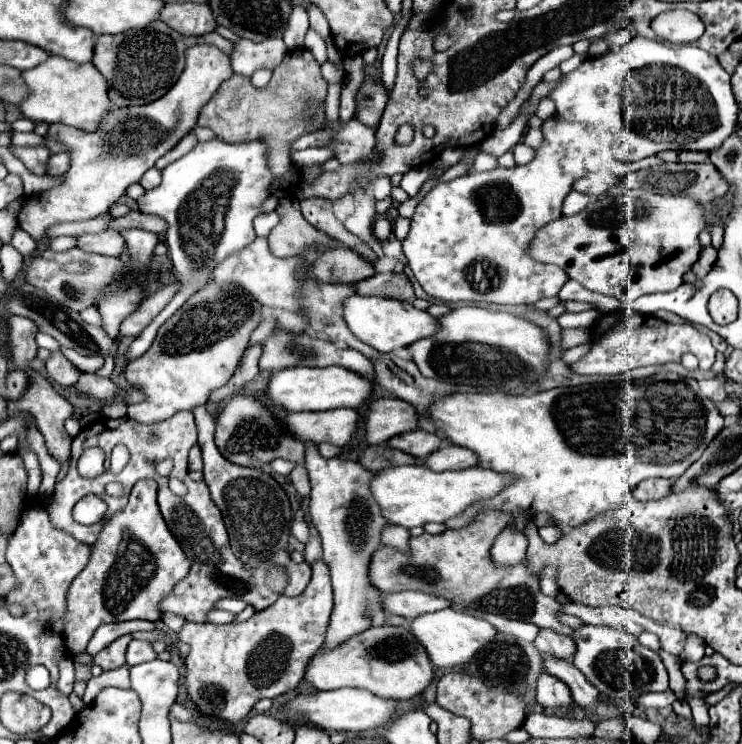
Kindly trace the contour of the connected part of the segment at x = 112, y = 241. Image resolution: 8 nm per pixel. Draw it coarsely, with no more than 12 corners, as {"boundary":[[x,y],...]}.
{"boundary":[[108,229],[78,235],[78,247],[88,253],[120,257],[124,239]]}

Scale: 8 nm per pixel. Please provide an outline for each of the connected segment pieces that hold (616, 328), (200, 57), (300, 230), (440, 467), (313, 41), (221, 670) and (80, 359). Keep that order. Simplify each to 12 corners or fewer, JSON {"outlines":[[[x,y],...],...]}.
{"outlines":[[[630,309],[592,327],[580,375],[620,375],[680,361],[710,369],[716,349],[692,323]],[[214,45],[186,49],[174,89],[112,107],[94,133],[62,123],[62,185],[24,197],[18,227],[104,215],[196,127],[232,77]],[[284,199],[282,221],[268,235],[274,257],[294,257],[332,239],[302,217],[298,199]],[[442,445],[426,457],[434,471],[468,469],[478,455],[460,445]],[[314,29],[306,35],[306,49],[318,65],[328,61],[326,43]],[[330,569],[244,623],[186,623],[200,713],[238,725],[322,647]],[[62,349],[80,373],[96,373],[102,357],[84,357],[74,349]]]}

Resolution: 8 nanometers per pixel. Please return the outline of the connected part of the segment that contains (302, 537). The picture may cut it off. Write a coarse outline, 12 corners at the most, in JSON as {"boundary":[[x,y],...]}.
{"boundary":[[293,520],[291,534],[306,544],[310,539],[306,520]]}

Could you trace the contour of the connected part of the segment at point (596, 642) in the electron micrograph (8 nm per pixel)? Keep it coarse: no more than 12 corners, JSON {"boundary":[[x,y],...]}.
{"boundary":[[612,627],[572,629],[574,665],[602,695],[668,689],[652,649]]}

